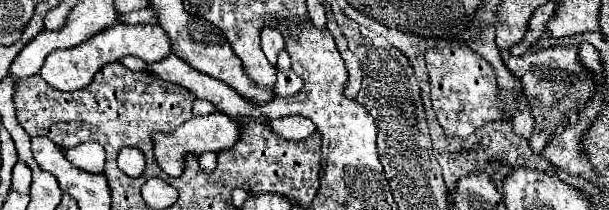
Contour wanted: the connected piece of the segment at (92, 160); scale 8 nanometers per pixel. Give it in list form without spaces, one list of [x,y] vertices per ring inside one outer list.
[[[86,142],[76,148],[70,148],[65,152],[65,157],[73,165],[86,172],[100,174],[104,170],[104,148],[98,142]]]

